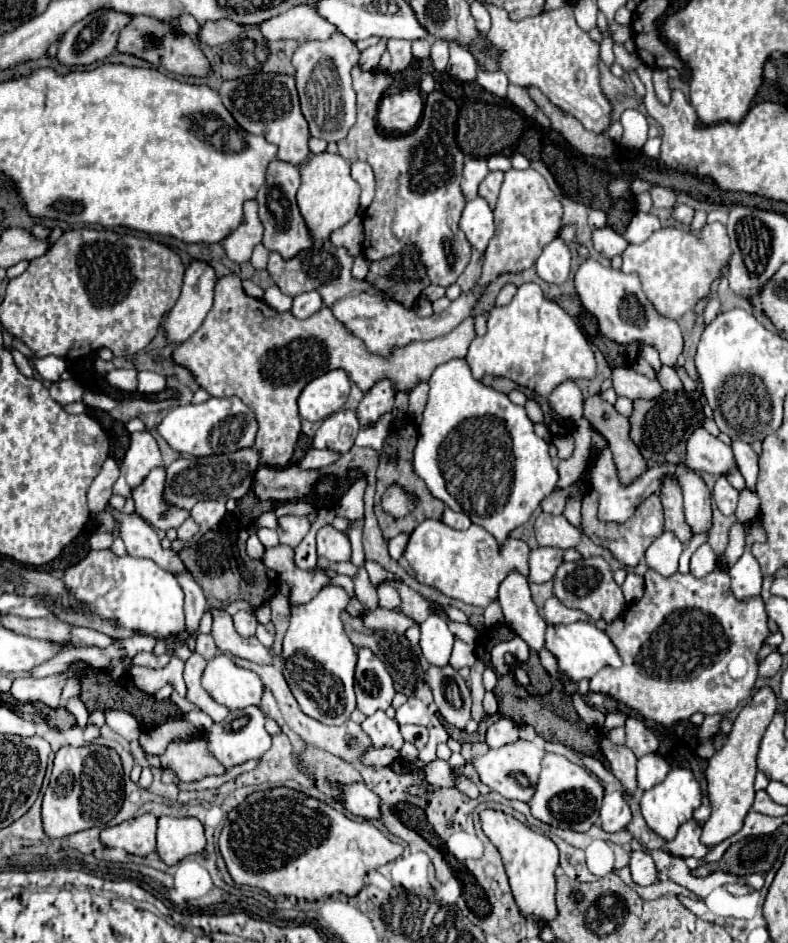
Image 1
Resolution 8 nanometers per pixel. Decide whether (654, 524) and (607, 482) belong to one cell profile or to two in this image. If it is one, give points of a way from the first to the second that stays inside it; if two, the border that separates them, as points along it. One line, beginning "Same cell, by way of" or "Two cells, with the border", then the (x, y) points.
Two cells, with the border (610, 522), (626, 522), (626, 520), (632, 518), (642, 502), (645, 502), (652, 494), (659, 493)

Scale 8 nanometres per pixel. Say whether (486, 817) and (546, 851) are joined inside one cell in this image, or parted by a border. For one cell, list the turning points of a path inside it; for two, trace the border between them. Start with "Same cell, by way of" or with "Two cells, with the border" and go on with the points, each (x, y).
Same cell, by way of (517, 834)

